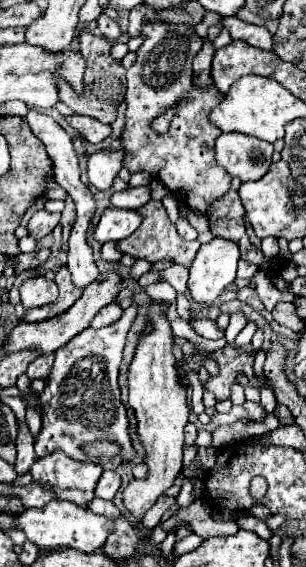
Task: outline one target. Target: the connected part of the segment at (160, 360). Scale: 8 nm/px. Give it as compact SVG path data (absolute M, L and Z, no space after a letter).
M151 300L145 314L145 328L149 332L139 332L133 360L129 364L129 406L137 416L137 432L145 444L149 466L149 476L145 480L133 480L123 492L123 504L143 518L143 514L155 504L155 500L173 484L181 470L183 458L183 428L189 420L187 408L187 388L179 378L175 356L173 356L173 330L167 318L167 308L163 300Z

